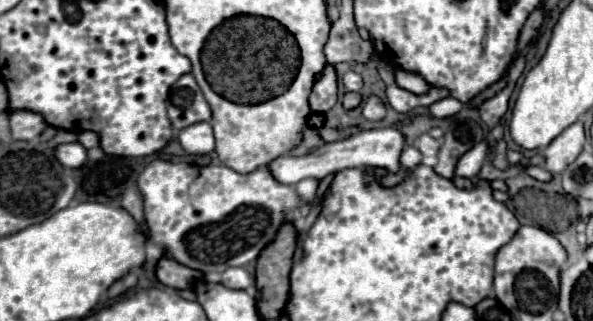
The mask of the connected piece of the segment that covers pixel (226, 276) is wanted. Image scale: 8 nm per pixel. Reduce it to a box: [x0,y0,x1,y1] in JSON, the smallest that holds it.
[220,268,254,290]

